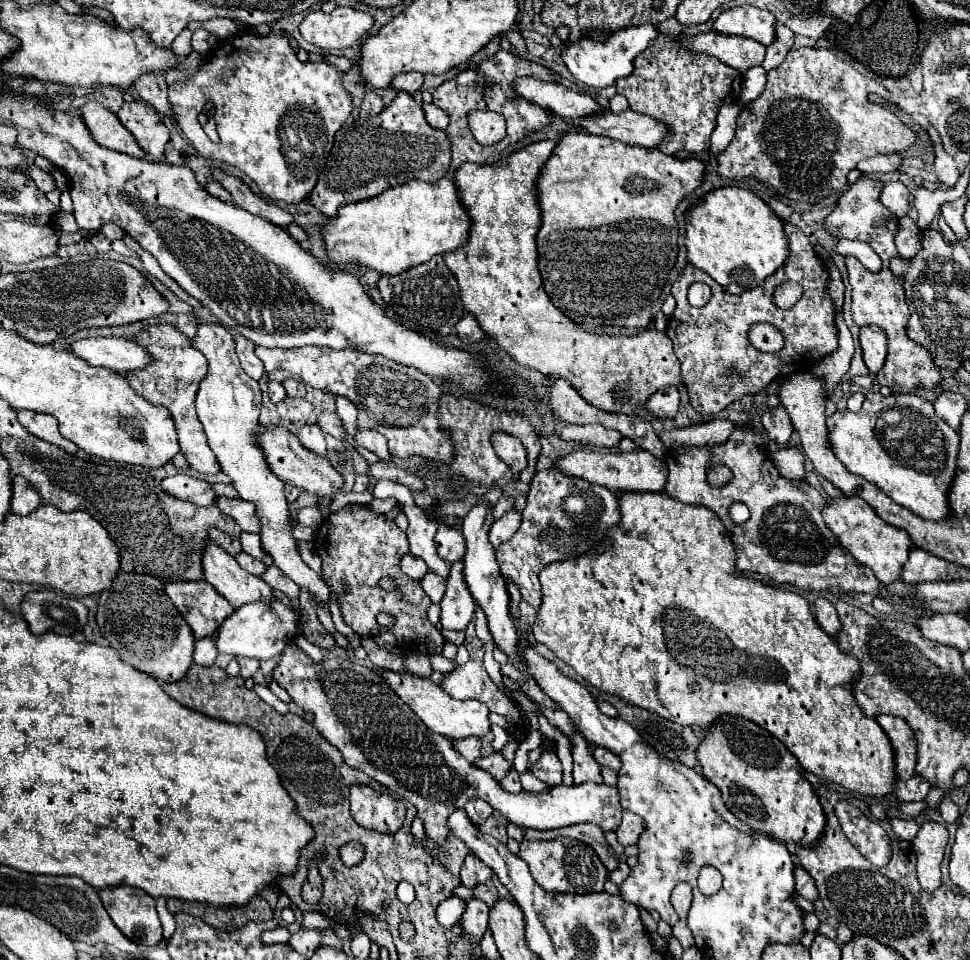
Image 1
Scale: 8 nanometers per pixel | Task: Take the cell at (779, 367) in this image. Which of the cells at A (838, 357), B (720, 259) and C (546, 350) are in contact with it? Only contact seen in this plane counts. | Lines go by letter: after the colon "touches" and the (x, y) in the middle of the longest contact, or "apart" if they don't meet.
A: touches (837, 346)
B: touches (756, 285)
C: touches (676, 357)

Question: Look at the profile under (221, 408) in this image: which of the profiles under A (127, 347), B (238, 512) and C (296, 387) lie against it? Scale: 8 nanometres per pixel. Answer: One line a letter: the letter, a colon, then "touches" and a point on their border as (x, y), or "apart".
A: apart
B: touches (254, 512)
C: apart

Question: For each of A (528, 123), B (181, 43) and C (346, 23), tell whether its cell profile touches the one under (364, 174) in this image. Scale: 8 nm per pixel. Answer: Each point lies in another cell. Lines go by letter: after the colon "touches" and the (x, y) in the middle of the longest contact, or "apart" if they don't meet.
A: touches (448, 150)
B: apart
C: apart

